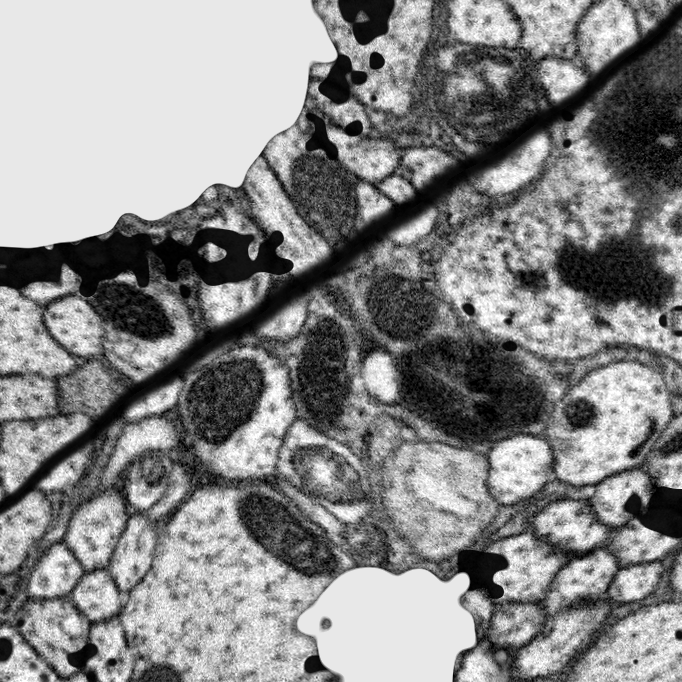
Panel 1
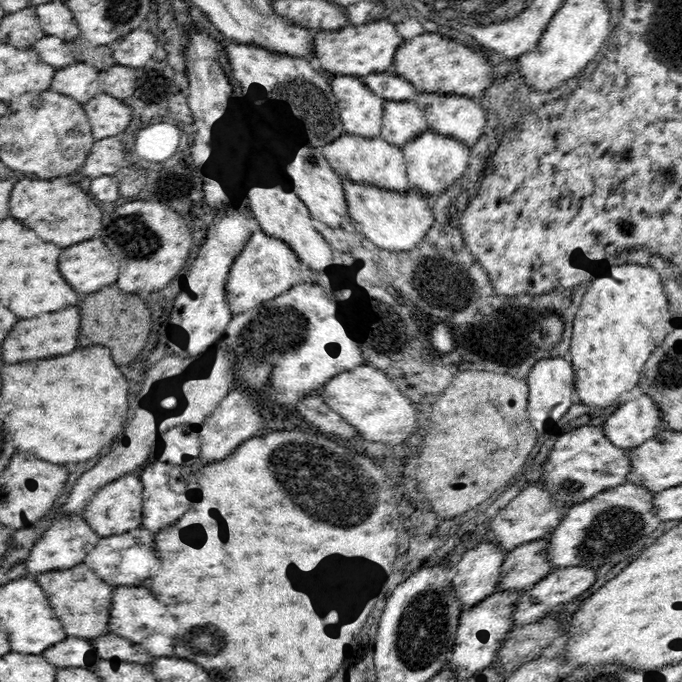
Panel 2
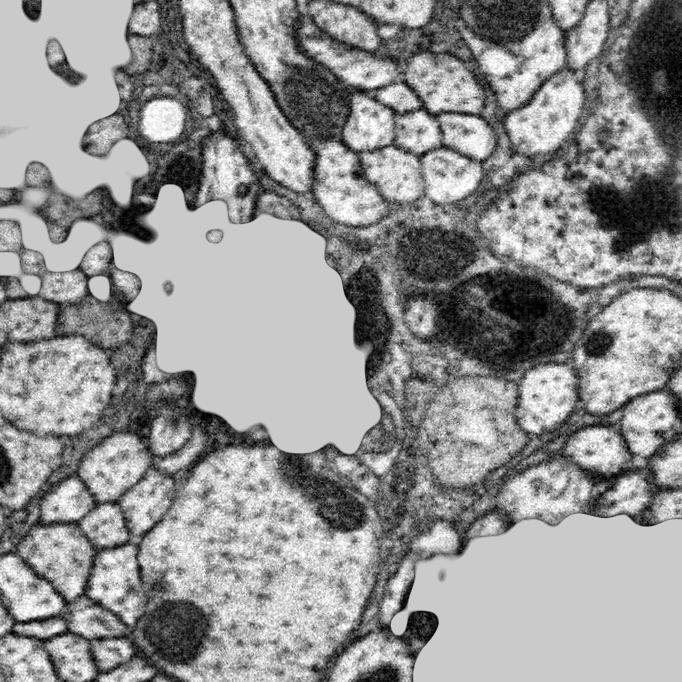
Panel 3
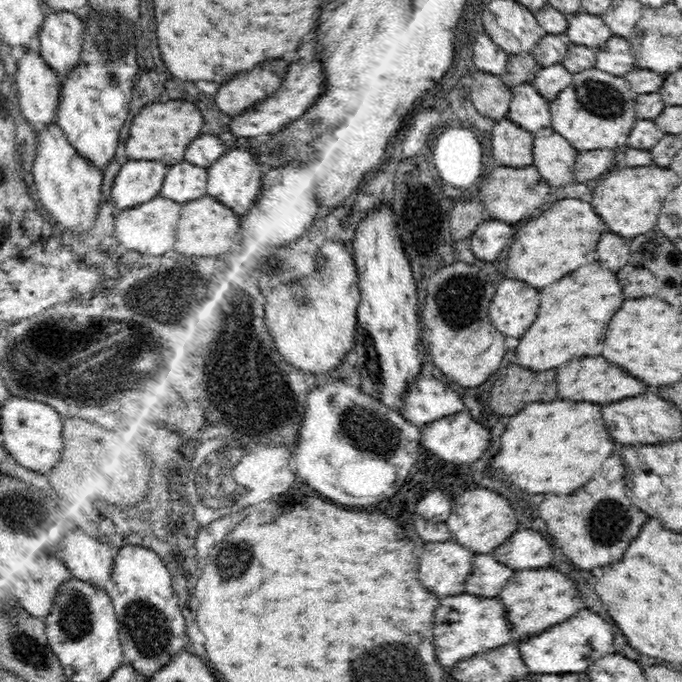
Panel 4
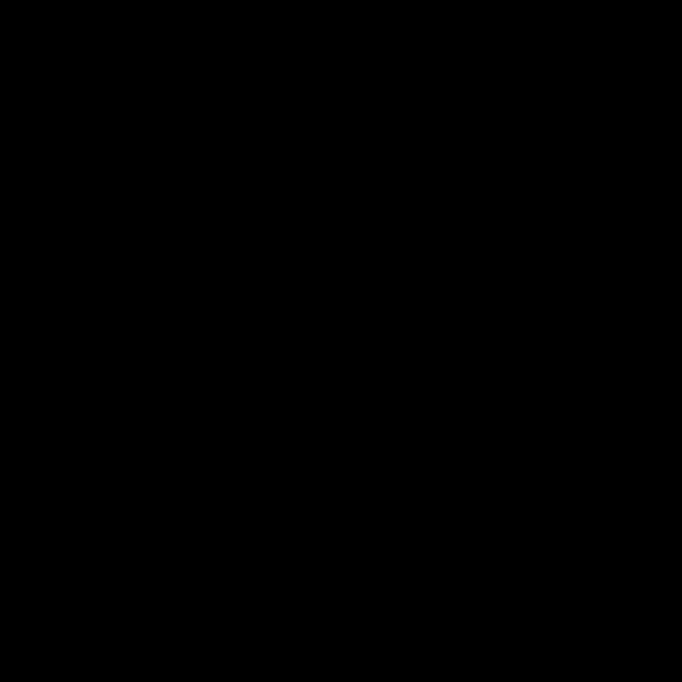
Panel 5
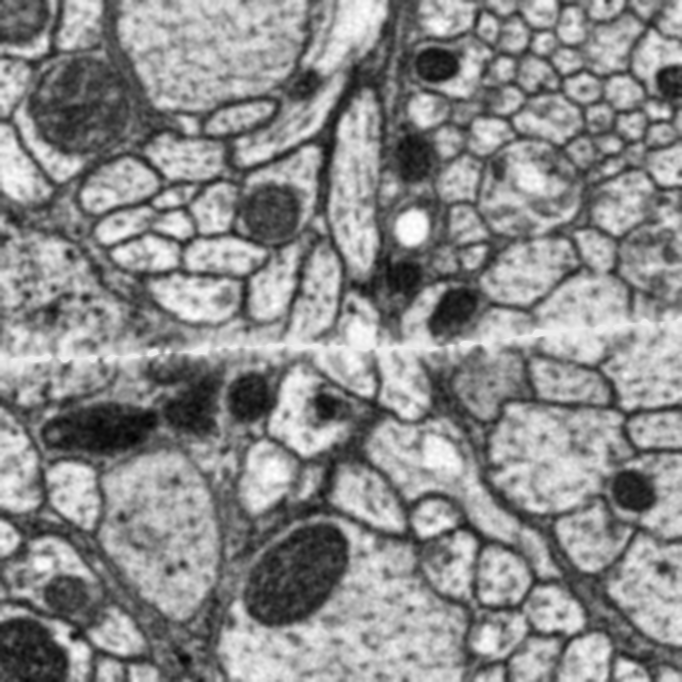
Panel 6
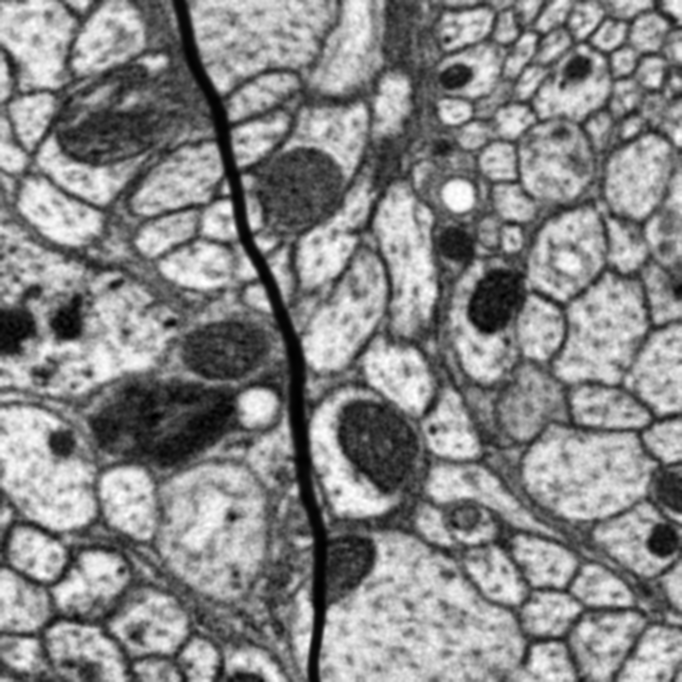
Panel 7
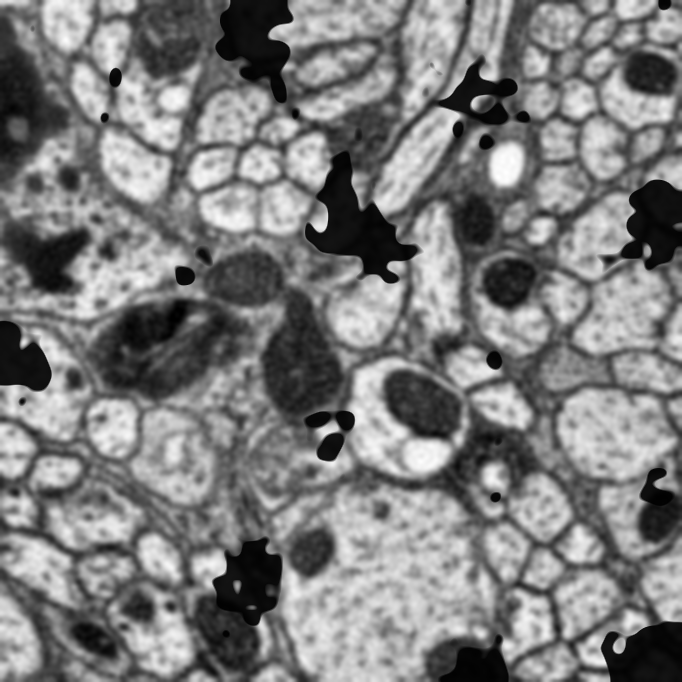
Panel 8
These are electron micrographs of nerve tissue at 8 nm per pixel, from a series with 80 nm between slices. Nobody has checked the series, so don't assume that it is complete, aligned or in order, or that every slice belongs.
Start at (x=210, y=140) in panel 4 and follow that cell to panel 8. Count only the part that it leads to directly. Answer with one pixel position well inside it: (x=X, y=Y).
(x=280, y=130)

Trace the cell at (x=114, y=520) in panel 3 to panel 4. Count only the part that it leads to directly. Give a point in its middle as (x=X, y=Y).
(x=488, y=577)

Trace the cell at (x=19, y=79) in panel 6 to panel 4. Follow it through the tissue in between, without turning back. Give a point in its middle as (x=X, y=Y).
(x=62, y=37)

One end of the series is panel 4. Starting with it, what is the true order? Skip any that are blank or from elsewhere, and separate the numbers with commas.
4, 8, 3, 1, 7, 2, 6

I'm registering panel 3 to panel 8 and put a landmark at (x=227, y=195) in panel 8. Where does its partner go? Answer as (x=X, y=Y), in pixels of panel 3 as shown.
(x=453, y=166)

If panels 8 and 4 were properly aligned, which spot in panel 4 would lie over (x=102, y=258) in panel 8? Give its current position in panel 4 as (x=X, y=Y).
(x=20, y=267)

